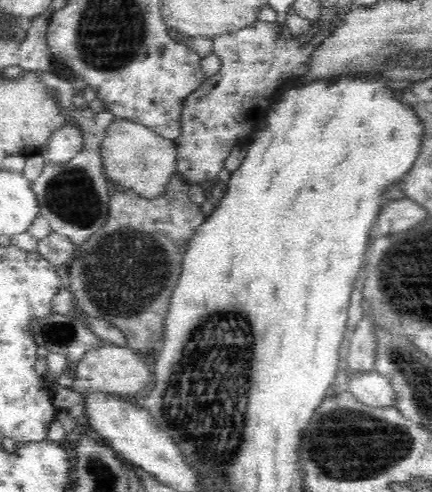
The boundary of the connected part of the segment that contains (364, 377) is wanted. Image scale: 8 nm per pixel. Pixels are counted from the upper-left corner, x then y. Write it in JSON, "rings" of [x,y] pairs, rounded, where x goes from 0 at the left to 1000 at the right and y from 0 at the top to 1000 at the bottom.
{"rings":[[[817,754],[806,772],[806,793],[838,817],[859,827],[894,827],[912,821],[921,803],[907,789],[903,770],[875,760],[875,754]]]}

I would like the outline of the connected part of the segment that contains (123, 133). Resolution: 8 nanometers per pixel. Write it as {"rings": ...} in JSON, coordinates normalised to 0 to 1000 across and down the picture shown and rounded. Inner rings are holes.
{"rings":[[[266,242],[259,248],[236,287],[234,315],[243,356],[255,362],[259,376],[282,376],[343,407],[375,398],[400,362],[417,354],[405,287],[303,246]]]}

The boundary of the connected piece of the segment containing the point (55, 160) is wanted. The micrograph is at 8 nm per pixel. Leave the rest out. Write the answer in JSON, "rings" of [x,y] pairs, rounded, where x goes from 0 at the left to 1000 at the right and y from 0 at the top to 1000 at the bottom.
{"rings":[[[153,248],[86,311],[102,333],[141,335],[167,325],[192,303],[192,270],[174,250]]]}

